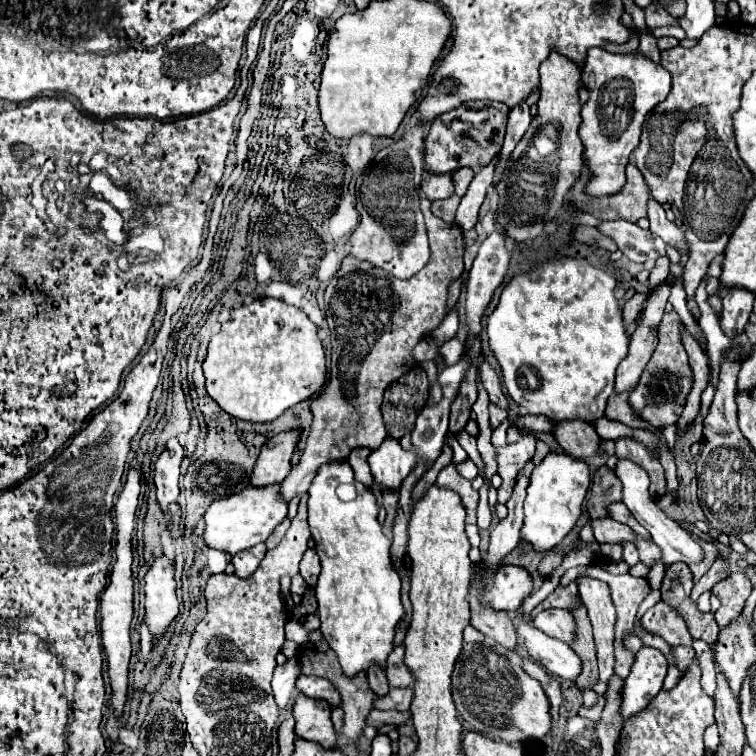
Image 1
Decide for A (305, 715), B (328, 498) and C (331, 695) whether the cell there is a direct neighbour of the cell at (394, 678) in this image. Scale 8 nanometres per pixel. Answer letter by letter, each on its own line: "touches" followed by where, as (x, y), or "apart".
A: apart
B: touches (387, 657)
C: apart

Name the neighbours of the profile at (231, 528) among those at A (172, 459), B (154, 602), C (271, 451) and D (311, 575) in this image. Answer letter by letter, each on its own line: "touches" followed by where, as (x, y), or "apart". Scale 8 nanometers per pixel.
A: apart
B: apart
C: touches (266, 483)
D: apart

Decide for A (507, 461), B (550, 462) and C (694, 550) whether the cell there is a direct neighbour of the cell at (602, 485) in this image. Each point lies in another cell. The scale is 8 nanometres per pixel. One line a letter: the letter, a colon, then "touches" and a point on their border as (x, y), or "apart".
A: apart
B: touches (583, 504)
C: touches (621, 484)

